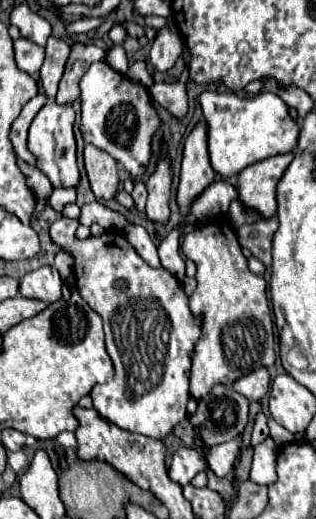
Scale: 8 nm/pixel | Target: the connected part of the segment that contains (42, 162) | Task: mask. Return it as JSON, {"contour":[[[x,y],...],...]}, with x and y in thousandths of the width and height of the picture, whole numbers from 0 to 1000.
{"contour":[[[149,195],[130,214],[111,222],[92,245],[85,287],[111,299],[117,326],[149,337],[168,360],[244,360],[250,356],[250,322],[237,303],[237,260],[231,260],[237,214],[225,202],[187,202],[174,195]]]}

